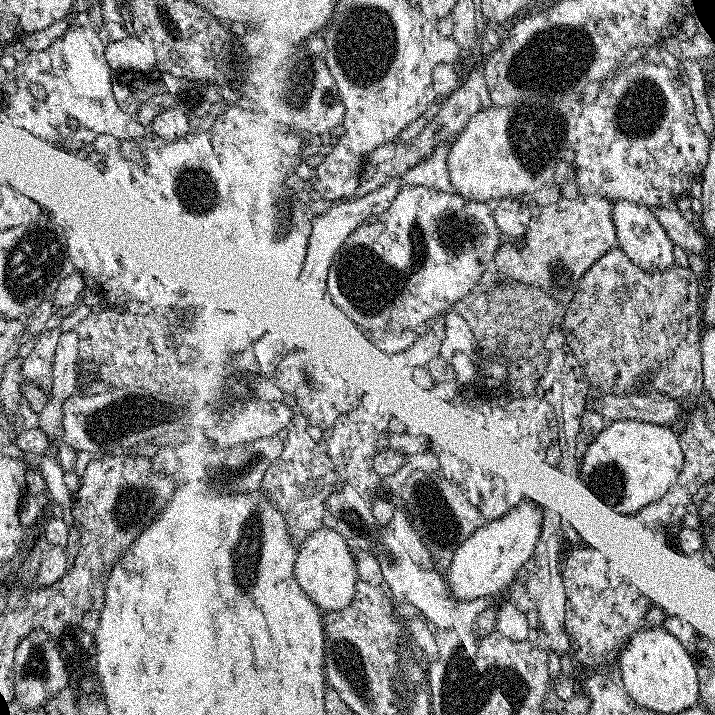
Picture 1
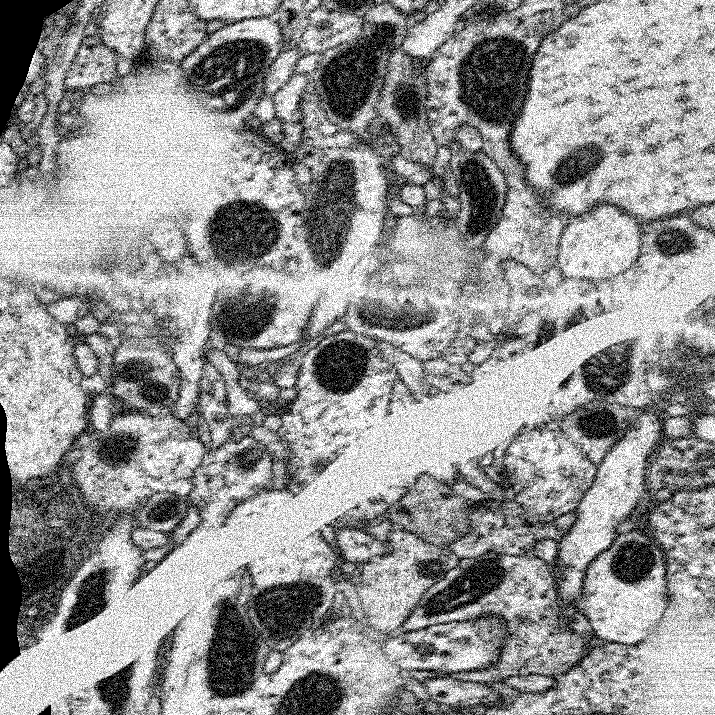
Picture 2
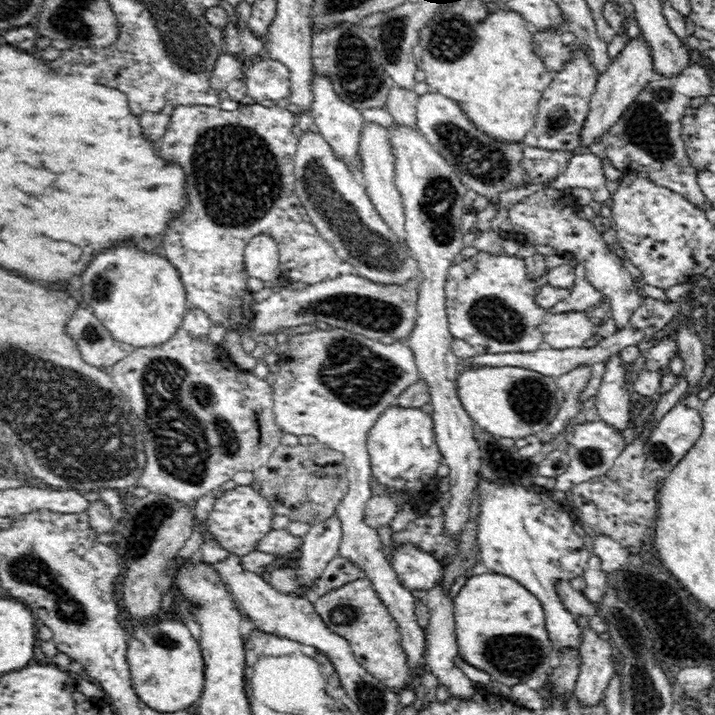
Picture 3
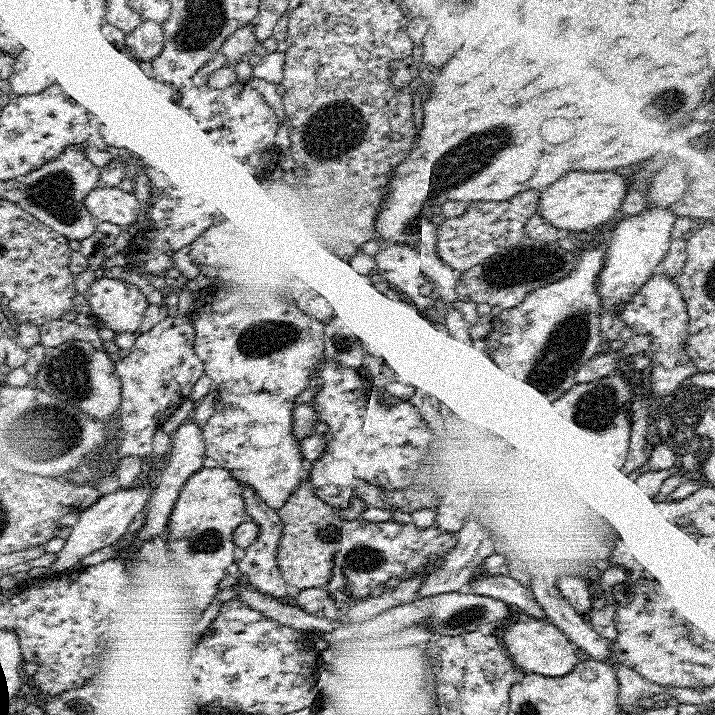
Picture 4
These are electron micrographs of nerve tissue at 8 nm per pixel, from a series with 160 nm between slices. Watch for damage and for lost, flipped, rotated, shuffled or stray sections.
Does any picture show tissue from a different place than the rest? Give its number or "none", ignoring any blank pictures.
none

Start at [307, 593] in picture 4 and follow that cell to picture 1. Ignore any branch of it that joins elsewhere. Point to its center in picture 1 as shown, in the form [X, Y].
[646, 242]

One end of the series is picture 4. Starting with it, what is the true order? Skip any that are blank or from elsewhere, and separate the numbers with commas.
4, 1, 2, 3

